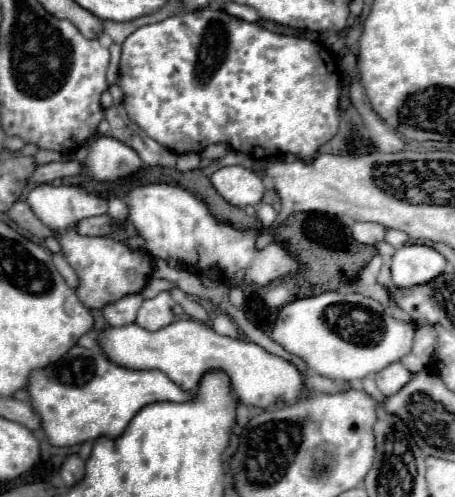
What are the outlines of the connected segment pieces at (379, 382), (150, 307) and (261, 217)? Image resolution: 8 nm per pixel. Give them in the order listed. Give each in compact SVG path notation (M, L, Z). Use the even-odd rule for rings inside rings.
M392 362L376 374L376 386L384 396L392 396L392 392L398 392L410 378L412 374L400 362Z
M160 292L158 296L154 296L150 300L144 300L140 310L138 310L136 324L150 330L150 332L156 332L156 330L172 324L174 322L174 312L172 312L170 304L174 306L168 292Z
M258 204L256 206L256 220L262 224L262 228L270 226L270 216L274 216L276 210L270 204Z

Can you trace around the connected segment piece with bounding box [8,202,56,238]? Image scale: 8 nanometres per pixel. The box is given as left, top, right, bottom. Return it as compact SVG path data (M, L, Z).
M16 202L10 210L8 210L8 218L20 226L22 230L26 230L28 234L36 236L36 238L48 238L48 236L56 236L56 232L48 226L42 224L42 230L40 230L40 220L34 216L34 212L28 208L26 202Z

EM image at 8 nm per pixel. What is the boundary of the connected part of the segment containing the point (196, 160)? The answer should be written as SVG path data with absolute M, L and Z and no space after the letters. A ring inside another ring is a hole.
M196 152L178 156L178 170L180 172L188 172L188 170L196 170L196 168L200 168L200 156Z

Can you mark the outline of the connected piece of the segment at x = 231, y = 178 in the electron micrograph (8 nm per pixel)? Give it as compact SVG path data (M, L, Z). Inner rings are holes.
M224 166L210 176L216 192L232 206L254 206L264 196L262 178L242 166Z

